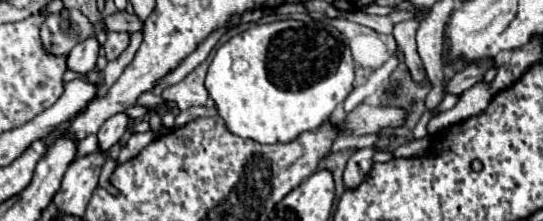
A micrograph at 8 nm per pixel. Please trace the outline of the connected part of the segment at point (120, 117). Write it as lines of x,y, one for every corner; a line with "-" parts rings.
117,113
115,117
109,117
109,119
101,125
101,129
99,129
99,133
97,133
101,149
111,149
111,147
123,137
123,133
127,131
127,127
129,127
129,117
127,117
127,113

